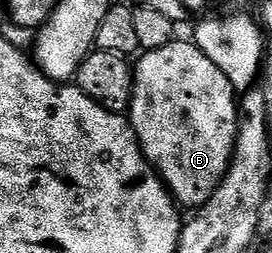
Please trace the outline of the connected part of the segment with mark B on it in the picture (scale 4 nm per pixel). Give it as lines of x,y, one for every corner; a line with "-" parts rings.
174,42
163,46
159,50
145,52
135,64
135,71
133,73
133,100
130,102
127,109
127,116
133,125
133,133
137,135
137,141
141,143
141,153
149,159
157,175
164,180
165,186
169,189
173,199
177,201
182,209
190,208
190,210
196,210
202,208
211,198
211,194
215,194
215,190
225,181
229,163
233,160
233,152
237,149
239,96
231,86
227,74
223,74
223,70
219,70
219,66
215,66
215,62
211,62
211,58
207,58
207,54
203,54
199,51
196,43
193,42
189,42
189,44

